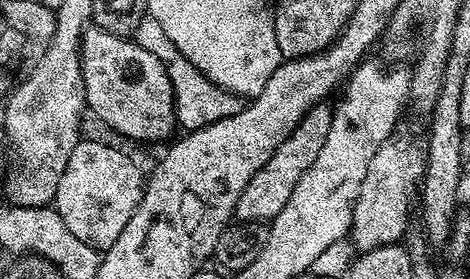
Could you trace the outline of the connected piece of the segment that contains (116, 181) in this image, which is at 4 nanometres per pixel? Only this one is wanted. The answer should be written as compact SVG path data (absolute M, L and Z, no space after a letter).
M87 139L74 145L74 153L70 153L70 161L66 161L66 173L62 173L62 181L58 181L54 206L62 221L66 221L66 229L70 229L78 241L106 249L118 241L122 229L126 229L126 221L134 217L134 209L138 209L144 196L146 175L126 152L96 139Z

